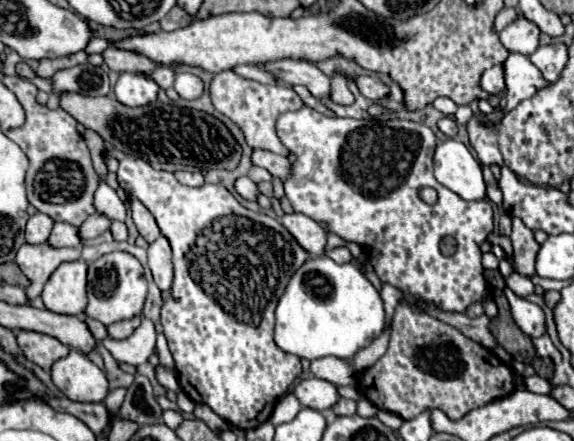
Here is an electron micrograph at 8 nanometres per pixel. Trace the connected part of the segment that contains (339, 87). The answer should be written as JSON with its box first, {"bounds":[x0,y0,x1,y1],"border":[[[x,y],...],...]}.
{"bounds":[330,75,354,105],"border":[[[334,75],[330,79],[330,99],[334,103],[340,103],[340,105],[350,105],[354,101],[348,85],[346,85],[346,77],[342,75]]]}

